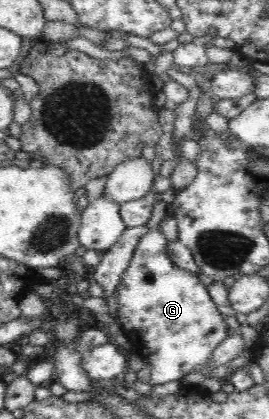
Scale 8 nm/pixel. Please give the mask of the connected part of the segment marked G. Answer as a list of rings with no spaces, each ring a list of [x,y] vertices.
[[[158,227],[153,231],[150,229],[146,236],[142,236],[117,288],[117,318],[132,350],[152,367],[150,380],[152,386],[180,381],[188,374],[195,372],[206,373],[210,354],[227,337],[229,328],[223,319],[223,314],[211,299],[207,286],[198,279],[196,274],[178,268],[172,262],[168,256],[167,242]]]

